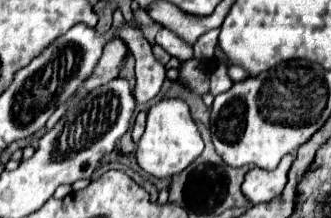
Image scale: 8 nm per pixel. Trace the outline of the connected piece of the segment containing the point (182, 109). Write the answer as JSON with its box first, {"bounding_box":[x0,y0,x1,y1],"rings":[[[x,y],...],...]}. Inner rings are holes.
{"bounding_box":[136,99,202,179],"rings":[[[162,99],[148,111],[146,131],[136,143],[136,163],[150,175],[158,179],[168,179],[182,173],[200,153],[202,153],[202,137],[198,125],[190,117],[190,109],[182,99]]]}

